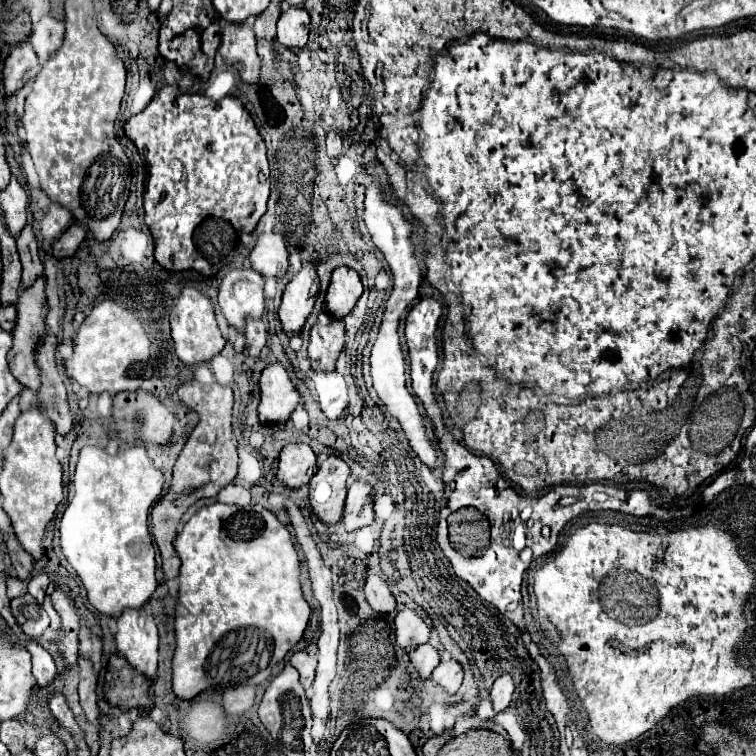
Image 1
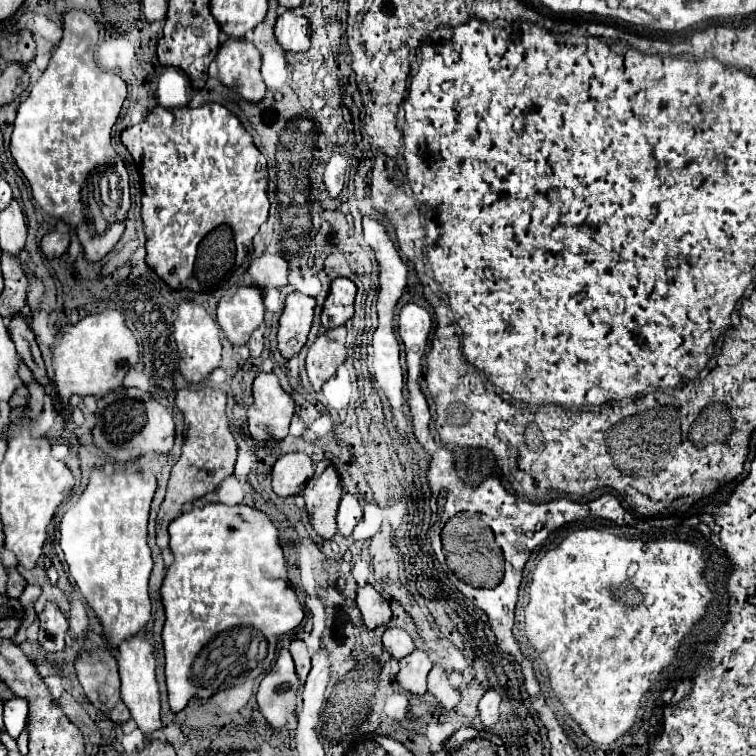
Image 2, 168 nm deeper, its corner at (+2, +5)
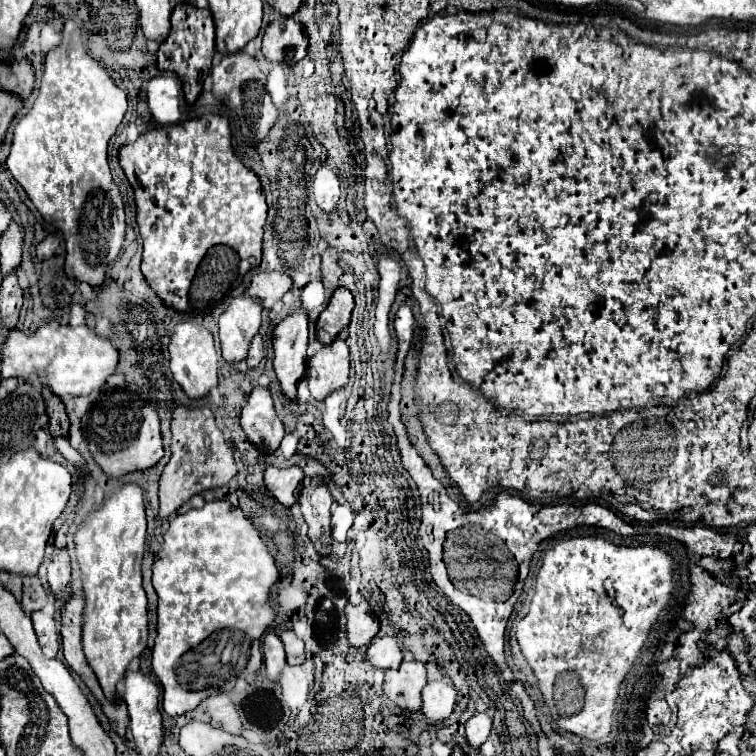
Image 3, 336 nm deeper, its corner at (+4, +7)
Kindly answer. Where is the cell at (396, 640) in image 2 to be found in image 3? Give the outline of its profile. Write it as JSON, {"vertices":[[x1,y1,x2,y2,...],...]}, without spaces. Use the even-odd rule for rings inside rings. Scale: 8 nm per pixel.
{"vertices":[[390,636,374,638,366,650,364,660,380,670,398,668,402,662,402,650,400,650,396,638,390,638]]}

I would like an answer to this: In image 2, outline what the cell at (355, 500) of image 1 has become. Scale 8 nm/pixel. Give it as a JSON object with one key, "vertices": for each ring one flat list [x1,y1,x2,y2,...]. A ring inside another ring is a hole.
{"vertices":[[346,492,340,500,340,508,338,508,338,532,342,536,350,536,354,526,362,520,362,506,358,496]]}

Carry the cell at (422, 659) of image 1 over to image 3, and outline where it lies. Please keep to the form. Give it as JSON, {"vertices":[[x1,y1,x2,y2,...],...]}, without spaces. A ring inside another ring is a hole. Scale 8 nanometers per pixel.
{"vertices":[[402,662,398,670,386,670,384,694,402,710,416,712,422,706,420,692,426,684,426,668,422,662]]}

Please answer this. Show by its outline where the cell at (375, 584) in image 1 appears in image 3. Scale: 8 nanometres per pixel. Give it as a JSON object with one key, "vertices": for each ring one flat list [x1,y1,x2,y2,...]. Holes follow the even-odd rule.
{"vertices":[[362,600,362,604,346,606,346,638,350,642,350,646,358,648,358,646,368,646,374,636,380,630,378,618,372,614,370,606,366,600]]}

